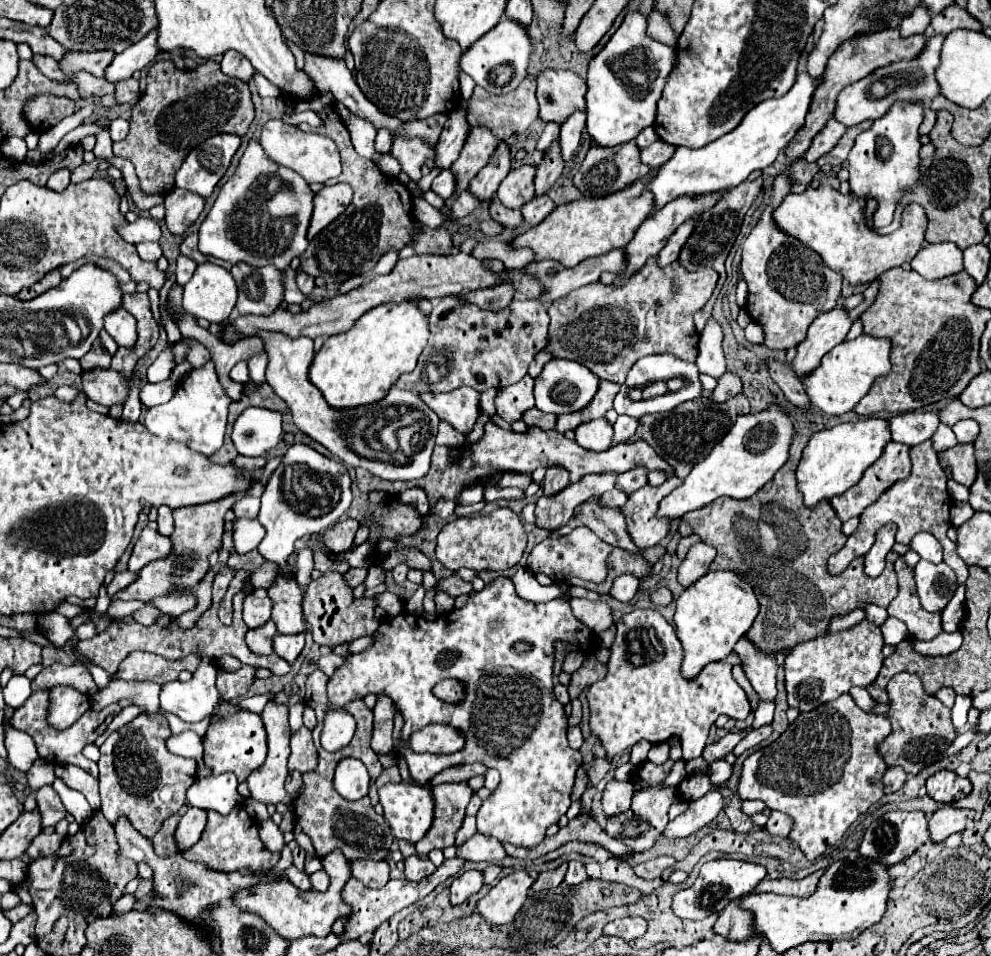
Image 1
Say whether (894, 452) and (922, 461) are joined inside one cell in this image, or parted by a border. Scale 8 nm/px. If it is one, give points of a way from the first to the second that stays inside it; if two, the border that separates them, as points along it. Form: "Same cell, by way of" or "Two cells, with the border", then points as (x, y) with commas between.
Two cells, with the border (860, 517), (865, 508), (876, 502), (887, 488), (890, 488), (895, 482), (906, 478), (911, 473), (910, 447)

